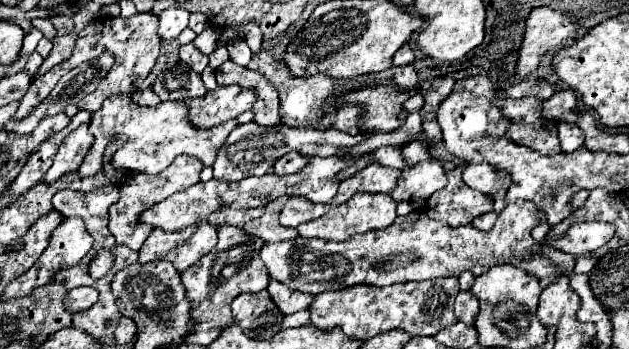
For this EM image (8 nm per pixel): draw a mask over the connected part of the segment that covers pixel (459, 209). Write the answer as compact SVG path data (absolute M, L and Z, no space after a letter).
M459 169L447 171L447 187L427 199L427 215L449 227L469 225L475 217L493 211L493 199L465 187Z

